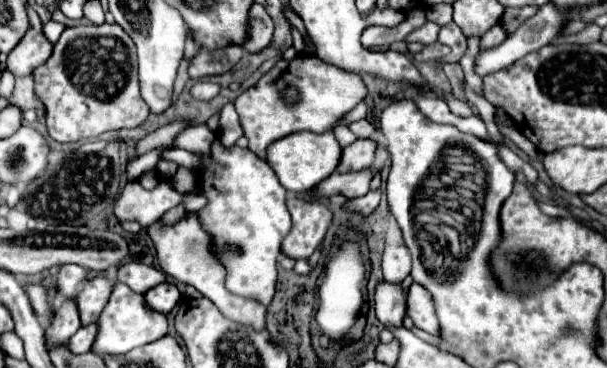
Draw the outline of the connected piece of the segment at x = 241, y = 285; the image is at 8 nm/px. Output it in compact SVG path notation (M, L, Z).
M207 124L191 126L185 132L181 132L175 140L175 146L185 148L187 152L201 158L199 188L201 188L201 194L207 198L207 204L201 210L197 210L197 218L203 230L209 234L213 256L227 270L225 288L237 296L259 300L263 306L269 306L275 294L277 256L281 252L281 242L287 236L287 230L291 230L291 216L287 212L285 188L279 186L279 180L267 162L255 156L249 148L239 148L239 146L225 148L217 132L213 132Z

